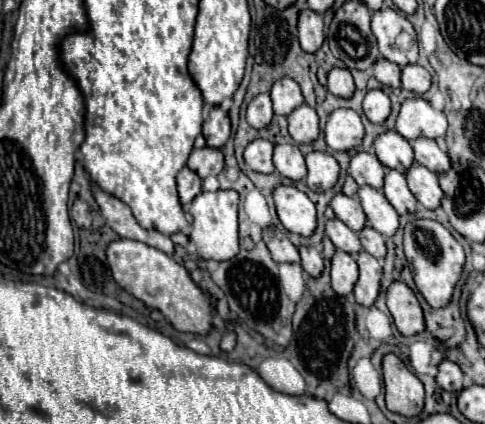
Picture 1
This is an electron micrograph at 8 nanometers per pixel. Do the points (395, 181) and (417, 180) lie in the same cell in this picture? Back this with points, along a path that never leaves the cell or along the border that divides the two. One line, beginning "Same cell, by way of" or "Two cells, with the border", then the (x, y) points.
Two cells, with the border (405, 174), (408, 188), (416, 197), (419, 205)

